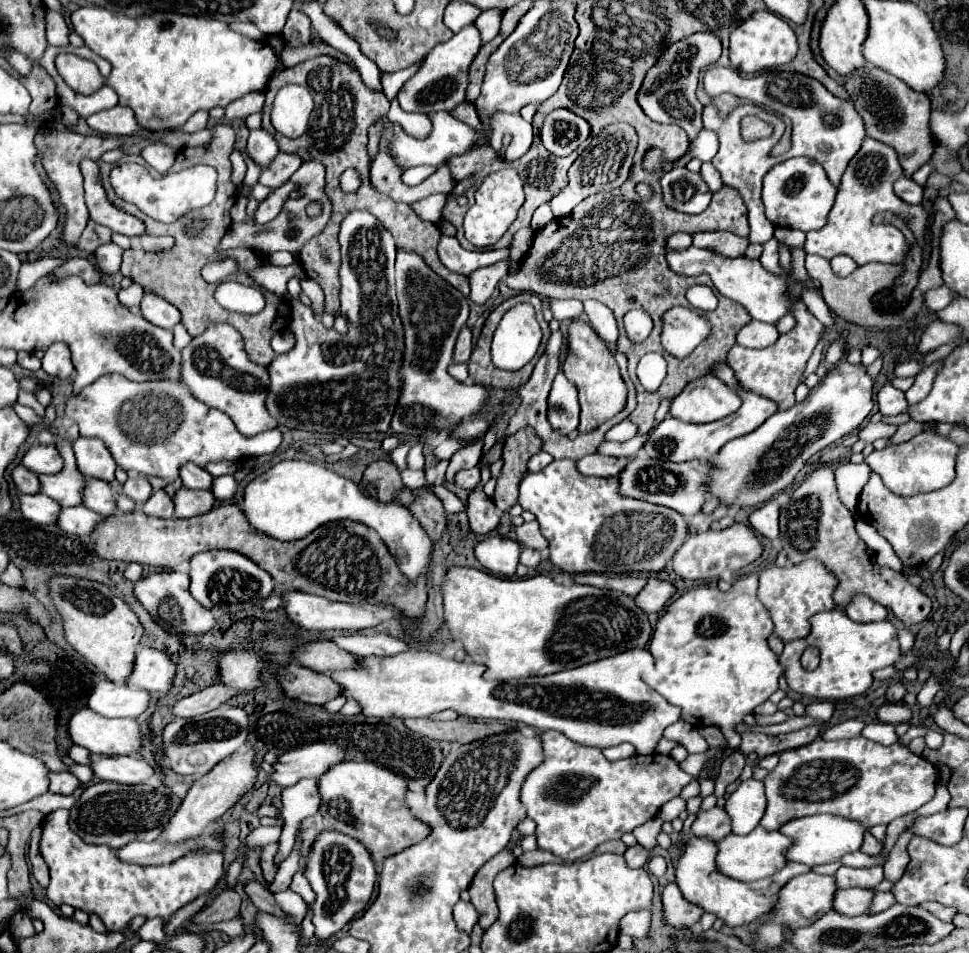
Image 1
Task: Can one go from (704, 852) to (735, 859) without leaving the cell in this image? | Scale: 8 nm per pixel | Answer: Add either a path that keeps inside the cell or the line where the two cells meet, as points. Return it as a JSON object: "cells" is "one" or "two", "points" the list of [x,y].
{"cells":"two","points":[[715,842],[717,847],[715,862],[718,871],[726,877],[731,877],[741,882],[766,881],[774,873],[783,869],[787,862]]}

